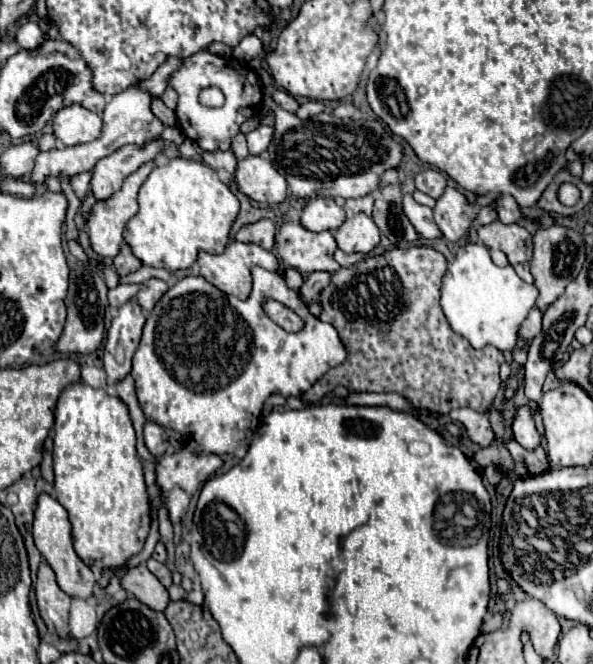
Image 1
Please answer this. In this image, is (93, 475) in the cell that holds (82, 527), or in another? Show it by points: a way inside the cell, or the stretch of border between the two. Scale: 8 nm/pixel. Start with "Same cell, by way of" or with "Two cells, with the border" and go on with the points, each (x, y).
Same cell, by way of (92, 500)

